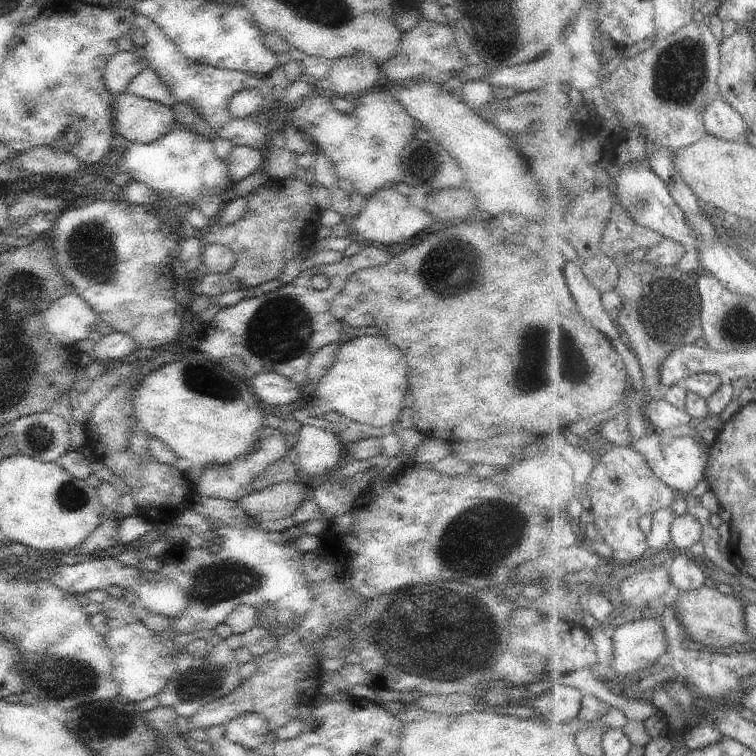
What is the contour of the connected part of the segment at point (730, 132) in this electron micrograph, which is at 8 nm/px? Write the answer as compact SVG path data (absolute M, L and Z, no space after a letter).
M720 94L716 104L706 112L708 132L727 140L746 141L747 123L745 117L732 107L731 103Z

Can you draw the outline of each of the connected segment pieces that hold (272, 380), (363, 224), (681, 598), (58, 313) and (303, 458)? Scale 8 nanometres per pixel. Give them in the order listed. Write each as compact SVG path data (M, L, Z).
M275 371L262 372L252 377L251 386L260 402L268 402L272 406L284 406L298 400L305 394L305 387L295 384Z
M383 189L366 200L366 206L364 206L362 213L349 222L353 236L357 239L373 242L373 245L392 246L396 242L402 244L420 232L424 233L435 221L426 209L418 209L412 205L410 198L403 196L398 190Z
M713 583L694 591L678 593L673 604L665 606L677 613L677 620L695 642L709 646L734 646L734 644L748 644L754 633L747 628L747 608L744 602L733 595L727 595L718 590Z
M75 291L45 308L42 319L48 333L60 343L74 347L88 339L101 322L98 314Z
M303 425L294 449L298 453L295 460L299 472L309 476L324 476L334 473L342 462L342 442L337 434L316 426Z

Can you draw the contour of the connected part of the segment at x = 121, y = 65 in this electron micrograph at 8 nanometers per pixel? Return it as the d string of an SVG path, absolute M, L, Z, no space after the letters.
M140 50L134 52L116 52L104 72L104 79L108 91L115 97L128 91L130 82L149 67L149 61L145 59Z

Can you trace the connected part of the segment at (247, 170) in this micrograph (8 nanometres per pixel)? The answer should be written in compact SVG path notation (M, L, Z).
M234 145L232 152L224 160L229 167L231 180L234 184L266 167L264 151L245 145Z

